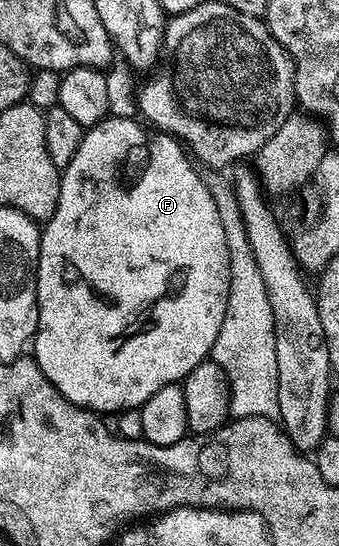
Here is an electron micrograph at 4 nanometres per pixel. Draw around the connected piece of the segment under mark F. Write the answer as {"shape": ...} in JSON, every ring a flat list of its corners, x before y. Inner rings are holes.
{"shape":[[112,114,85,131,74,158,70,158,68,165,61,171,58,206,40,233,40,257,36,271,38,322,30,348,31,351,36,351,34,359,42,374,62,396,78,407,97,414,119,414,128,408,139,409,146,398,150,398,150,394,157,390,162,390,162,386,183,382,190,370,194,370,194,366,211,357,214,338,218,338,218,330,222,330,222,318,226,318,226,302,230,290,230,254,226,254,222,208,216,205,207,182,196,173,197,165,190,159,185,145,167,132,145,127,136,120,127,120,124,116]]}

